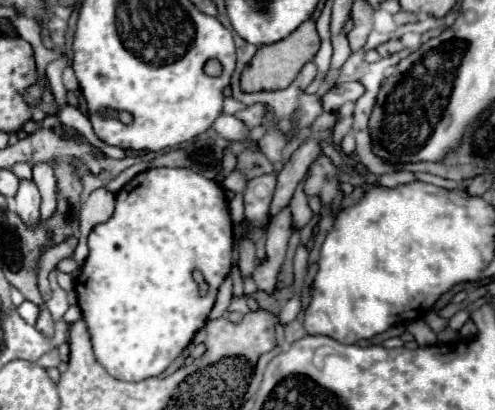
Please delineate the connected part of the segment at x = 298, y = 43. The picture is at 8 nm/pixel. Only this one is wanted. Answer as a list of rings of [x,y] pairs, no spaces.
[[[314,19],[304,21],[292,35],[284,37],[278,43],[272,45],[264,45],[258,49],[258,53],[252,57],[252,61],[248,63],[248,67],[242,71],[240,77],[240,87],[242,91],[254,93],[254,91],[276,91],[276,89],[286,89],[296,75],[300,73],[300,69],[314,59],[314,55],[320,49],[320,37],[316,31],[316,23]]]

